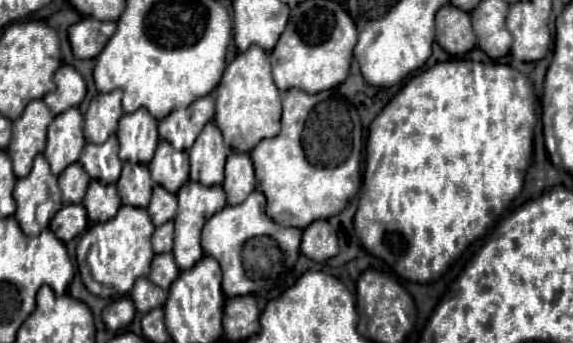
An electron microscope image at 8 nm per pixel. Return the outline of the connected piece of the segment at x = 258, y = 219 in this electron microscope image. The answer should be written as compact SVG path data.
M254 190L242 204L236 204L236 206L226 206L224 210L216 212L212 218L208 218L208 222L204 224L204 230L202 230L202 250L204 255L212 256L220 262L220 268L222 270L222 291L228 298L234 298L234 296L244 296L246 294L256 294L258 288L262 287L263 283L266 283L265 279L252 280L246 276L246 270L244 270L244 264L242 264L242 248L246 244L248 238L254 238L254 236L270 236L278 242L280 246L280 252L284 254L284 264L286 264L286 270L296 264L300 256L300 244L303 231L300 228L282 228L278 226L276 222L272 222L266 212L264 212L264 206L266 206L266 198L260 190Z

